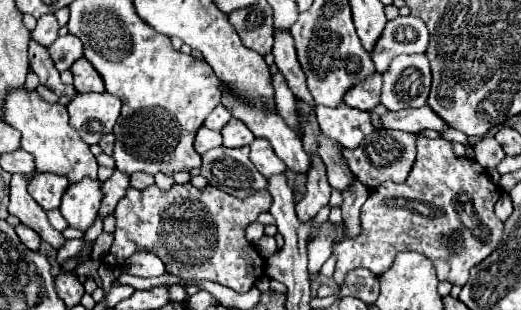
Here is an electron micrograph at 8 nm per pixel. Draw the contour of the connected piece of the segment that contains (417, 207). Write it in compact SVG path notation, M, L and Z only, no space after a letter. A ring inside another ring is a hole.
M417 136L417 160L413 164L413 170L409 178L403 184L381 184L377 186L367 202L361 206L361 234L357 238L345 238L341 244L333 246L333 254L337 258L337 268L333 274L333 280L337 284L343 284L343 278L353 268L369 268L373 274L381 276L387 272L399 252L413 250L419 254L425 254L435 270L439 280L447 280L457 286L465 286L469 278L469 270L479 264L479 260L485 260L499 244L503 222L495 216L493 206L501 198L501 190L491 184L491 180L485 174L485 168L467 158L459 158L453 152L453 144L443 138L423 138Z

